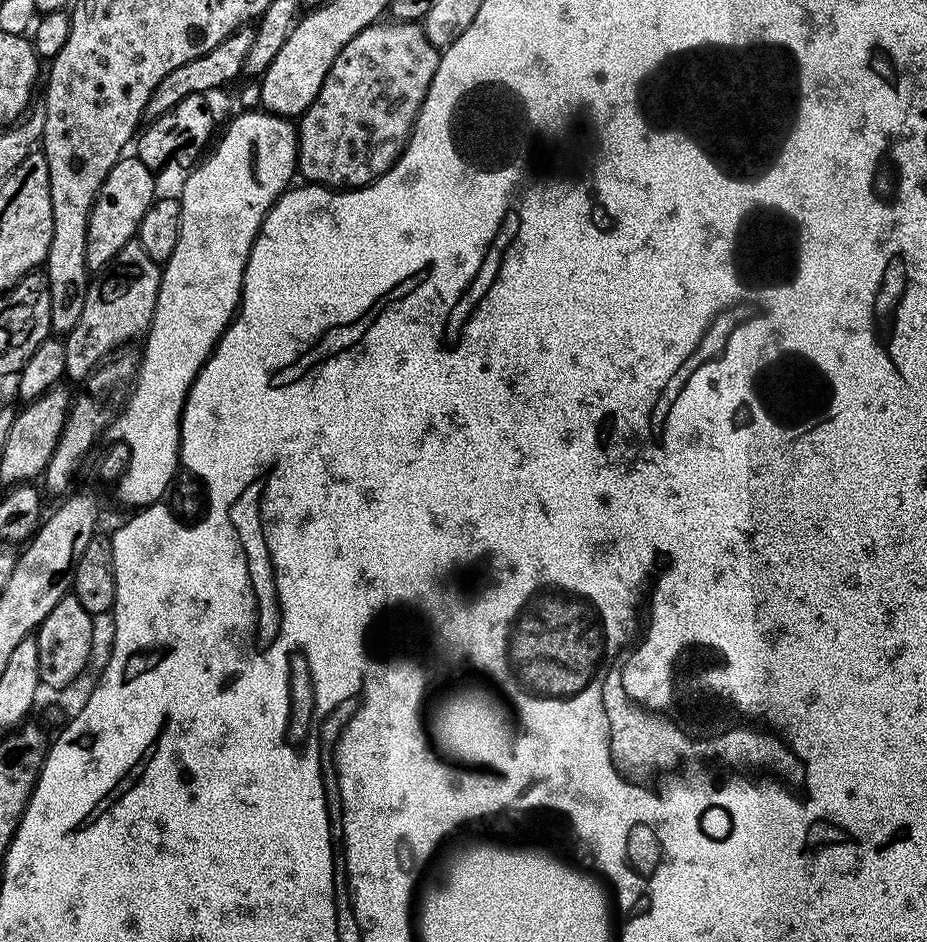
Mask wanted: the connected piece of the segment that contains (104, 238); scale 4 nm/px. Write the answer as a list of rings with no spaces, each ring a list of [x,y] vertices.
[[[125,155],[106,174],[106,182],[92,203],[92,213],[88,219],[86,230],[86,266],[90,270],[103,270],[111,264],[114,254],[122,250],[122,246],[133,243],[138,226],[142,222],[142,214],[157,199],[156,179],[152,171],[137,160],[135,155]]]

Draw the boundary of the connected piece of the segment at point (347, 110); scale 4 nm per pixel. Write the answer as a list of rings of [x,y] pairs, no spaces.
[[[377,22],[368,28],[363,28],[354,38],[350,38],[348,45],[340,51],[338,58],[334,58],[334,66],[326,74],[326,82],[322,82],[322,90],[318,90],[318,98],[303,116],[298,120],[298,172],[304,175],[303,179],[309,184],[323,184],[325,188],[347,190],[349,188],[364,188],[373,184],[386,170],[394,166],[394,162],[404,153],[404,147],[408,145],[408,138],[412,134],[412,128],[416,124],[416,116],[420,113],[422,102],[430,90],[430,82],[438,70],[441,49],[435,48],[426,38],[423,27],[416,22]]]

